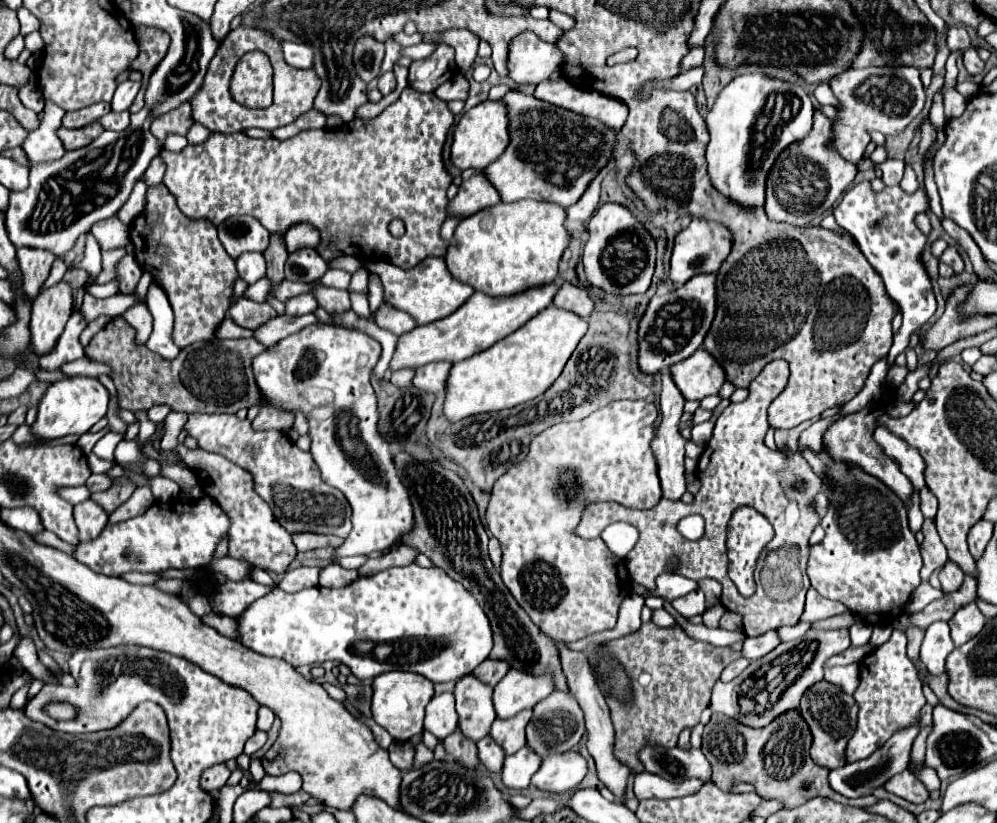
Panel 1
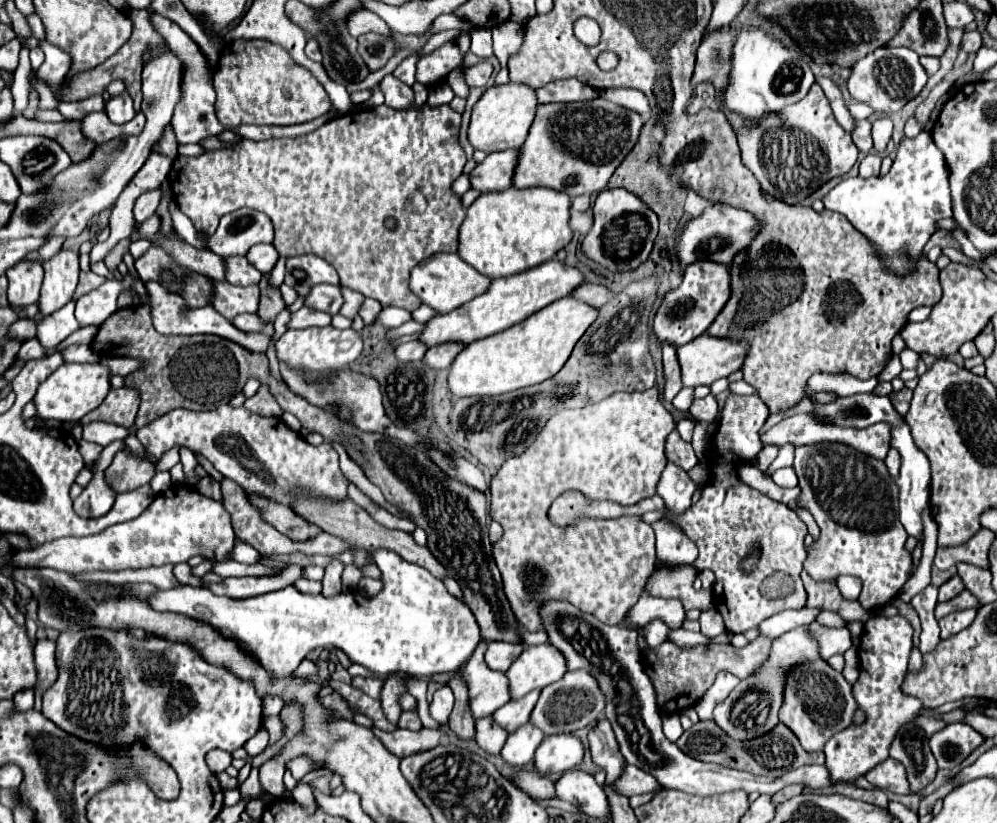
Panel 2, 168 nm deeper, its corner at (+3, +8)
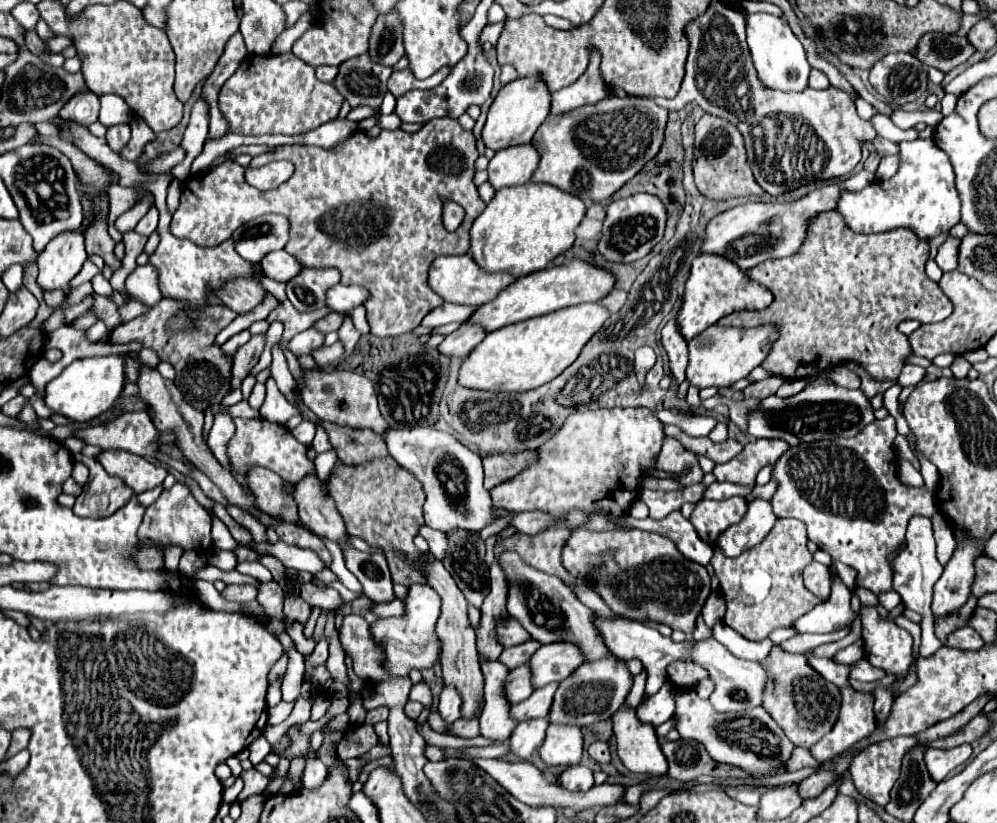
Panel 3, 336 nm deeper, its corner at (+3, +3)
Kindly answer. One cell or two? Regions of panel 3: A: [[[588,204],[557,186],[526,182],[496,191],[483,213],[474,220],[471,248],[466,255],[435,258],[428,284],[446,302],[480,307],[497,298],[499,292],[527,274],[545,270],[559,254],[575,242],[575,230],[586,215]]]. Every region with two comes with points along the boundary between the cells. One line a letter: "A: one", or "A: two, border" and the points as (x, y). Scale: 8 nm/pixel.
A: two, border (468, 253), (484, 270), (489, 272), (507, 272), (516, 278)

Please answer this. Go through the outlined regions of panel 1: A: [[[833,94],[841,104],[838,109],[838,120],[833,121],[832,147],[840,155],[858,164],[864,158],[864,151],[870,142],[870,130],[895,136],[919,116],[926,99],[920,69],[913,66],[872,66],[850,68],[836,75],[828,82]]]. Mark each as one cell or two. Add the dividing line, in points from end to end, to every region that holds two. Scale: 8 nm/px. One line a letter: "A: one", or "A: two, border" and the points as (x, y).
A: one

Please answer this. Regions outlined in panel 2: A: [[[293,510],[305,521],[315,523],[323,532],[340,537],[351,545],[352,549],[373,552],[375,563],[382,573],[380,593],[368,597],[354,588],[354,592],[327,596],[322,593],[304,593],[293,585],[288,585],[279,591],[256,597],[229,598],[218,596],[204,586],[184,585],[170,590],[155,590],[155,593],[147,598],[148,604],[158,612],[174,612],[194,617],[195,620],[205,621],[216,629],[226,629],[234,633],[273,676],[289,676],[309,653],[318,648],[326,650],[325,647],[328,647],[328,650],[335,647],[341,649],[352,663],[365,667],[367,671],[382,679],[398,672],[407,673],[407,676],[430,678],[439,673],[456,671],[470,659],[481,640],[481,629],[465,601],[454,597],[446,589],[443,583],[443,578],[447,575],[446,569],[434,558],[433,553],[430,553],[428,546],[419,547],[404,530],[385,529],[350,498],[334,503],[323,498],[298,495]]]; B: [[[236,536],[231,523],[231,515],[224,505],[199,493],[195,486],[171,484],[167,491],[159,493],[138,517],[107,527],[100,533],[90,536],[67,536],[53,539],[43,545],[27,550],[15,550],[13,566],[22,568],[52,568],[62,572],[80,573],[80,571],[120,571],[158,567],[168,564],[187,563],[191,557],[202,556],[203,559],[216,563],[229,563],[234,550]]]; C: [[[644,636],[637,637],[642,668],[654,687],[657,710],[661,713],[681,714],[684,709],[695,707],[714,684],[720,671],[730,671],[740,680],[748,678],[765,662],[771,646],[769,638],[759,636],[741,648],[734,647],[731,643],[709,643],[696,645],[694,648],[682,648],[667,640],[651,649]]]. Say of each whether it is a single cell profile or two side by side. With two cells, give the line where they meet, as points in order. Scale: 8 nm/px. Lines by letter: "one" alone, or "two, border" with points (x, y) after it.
A: two, border (373, 552), (380, 548), (393, 550), (406, 560), (426, 568), (442, 580)
B: one
C: one

